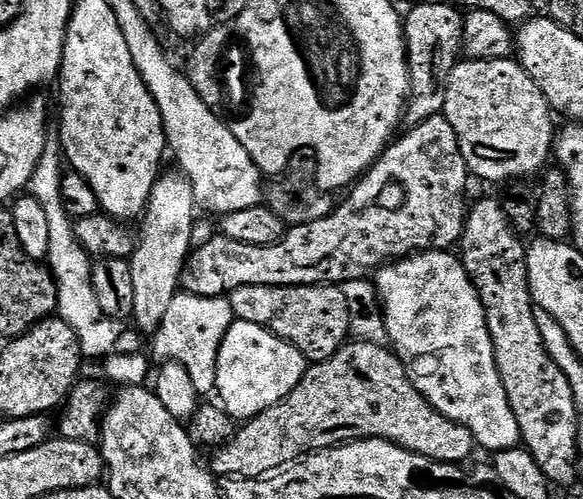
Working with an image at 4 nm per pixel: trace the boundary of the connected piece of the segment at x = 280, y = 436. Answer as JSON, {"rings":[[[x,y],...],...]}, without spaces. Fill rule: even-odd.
{"rings":[[[350,340],[328,360],[313,363],[300,384],[296,384],[294,391],[284,400],[272,404],[272,408],[260,412],[254,418],[243,421],[233,440],[213,451],[214,459],[209,459],[208,465],[215,475],[231,474],[229,477],[234,480],[265,478],[297,458],[311,454],[313,450],[327,450],[329,446],[341,446],[363,438],[385,438],[437,462],[462,464],[476,450],[470,429],[458,422],[450,422],[416,389],[414,381],[406,373],[406,366],[389,345]]]}

